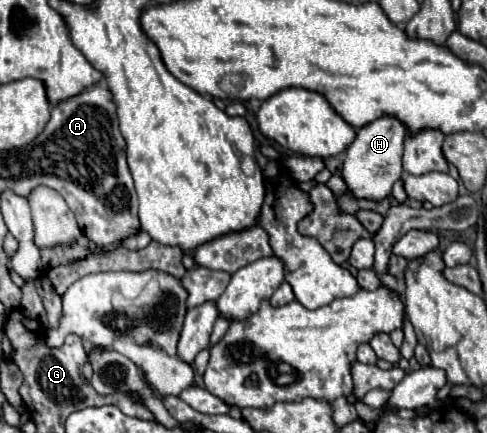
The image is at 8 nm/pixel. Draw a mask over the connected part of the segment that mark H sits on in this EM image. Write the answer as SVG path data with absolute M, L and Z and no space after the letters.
M381 116L375 122L359 128L357 138L347 148L347 158L343 164L343 180L349 186L351 196L367 198L367 200L383 200L391 194L393 184L401 178L403 166L403 142L407 136L407 128L395 116Z

